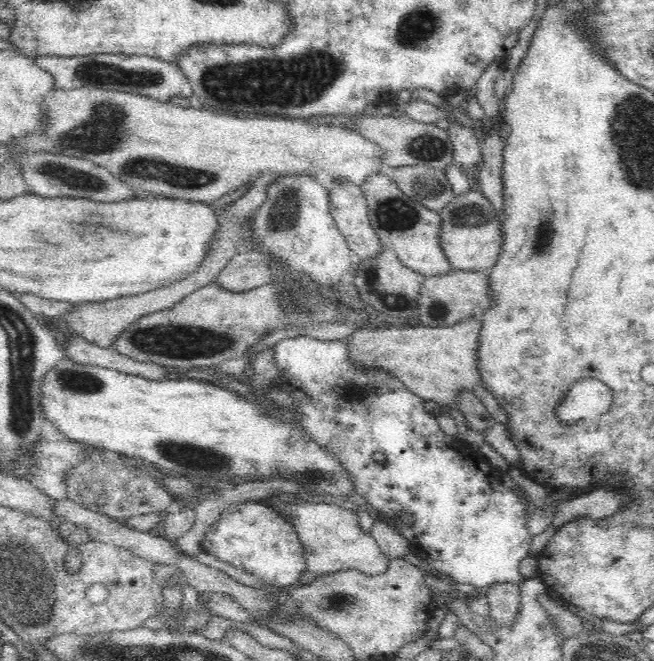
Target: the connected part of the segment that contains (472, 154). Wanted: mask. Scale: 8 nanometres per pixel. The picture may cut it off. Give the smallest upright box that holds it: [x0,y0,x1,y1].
[448,122,483,174]

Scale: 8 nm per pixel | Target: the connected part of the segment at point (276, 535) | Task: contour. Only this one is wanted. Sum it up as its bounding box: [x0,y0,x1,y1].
[201,501,307,588]

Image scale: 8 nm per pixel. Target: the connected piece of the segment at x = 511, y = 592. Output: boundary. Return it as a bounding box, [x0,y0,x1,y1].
[484,582,520,627]

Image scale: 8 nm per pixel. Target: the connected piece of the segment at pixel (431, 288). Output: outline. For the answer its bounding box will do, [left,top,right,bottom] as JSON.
[415,269,492,327]

